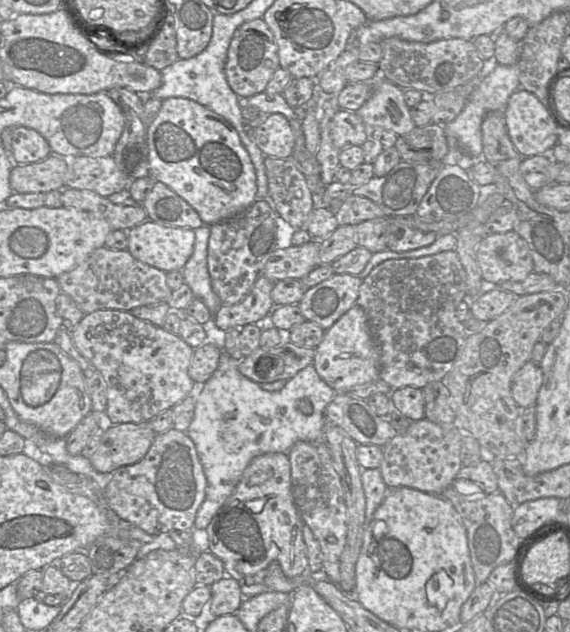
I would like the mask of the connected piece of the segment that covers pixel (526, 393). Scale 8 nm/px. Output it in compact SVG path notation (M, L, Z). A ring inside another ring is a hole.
M529 360L512 378L511 393L517 405L521 408L535 406L542 383L540 363Z

